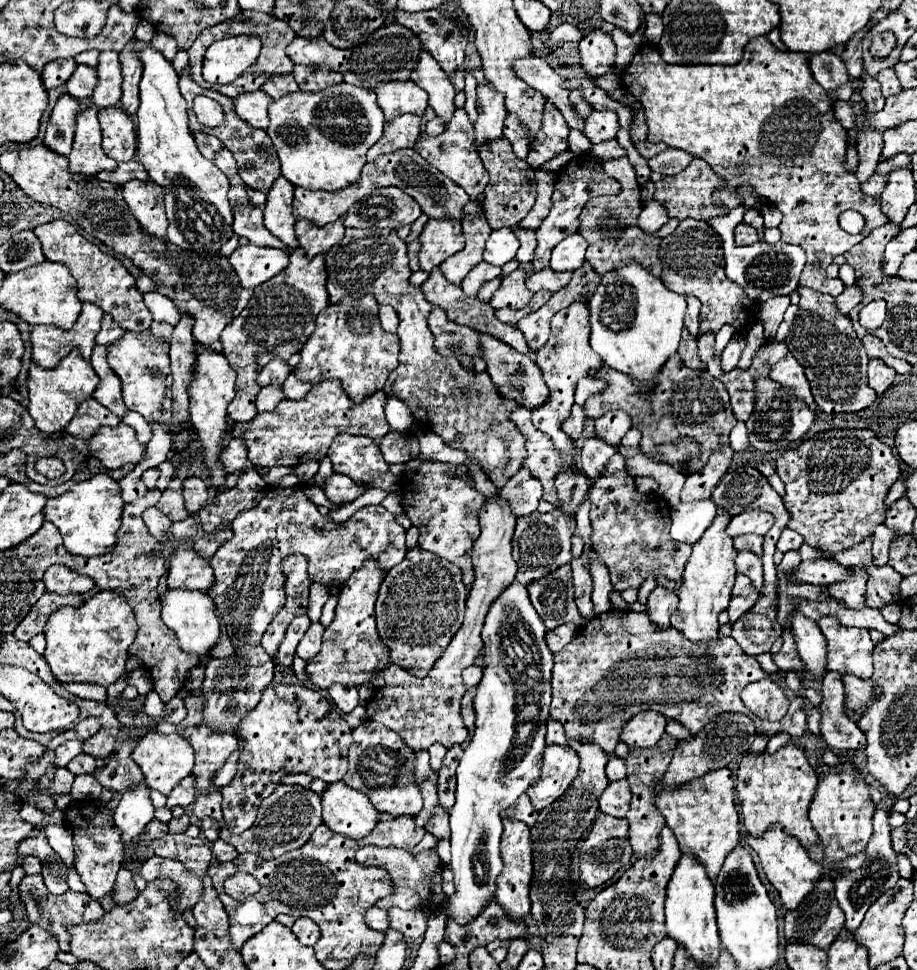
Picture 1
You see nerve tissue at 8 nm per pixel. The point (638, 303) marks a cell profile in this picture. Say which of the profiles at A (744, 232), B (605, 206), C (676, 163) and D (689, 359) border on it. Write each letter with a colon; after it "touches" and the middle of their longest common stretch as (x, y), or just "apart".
A: apart
B: touches (631, 261)
C: apart
D: touches (680, 339)

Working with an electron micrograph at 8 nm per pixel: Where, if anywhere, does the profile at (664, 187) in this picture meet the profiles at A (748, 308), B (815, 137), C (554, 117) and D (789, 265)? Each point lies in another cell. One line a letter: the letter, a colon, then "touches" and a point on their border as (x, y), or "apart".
A: touches (693, 218)
B: touches (710, 167)
C: apart
D: touches (716, 216)

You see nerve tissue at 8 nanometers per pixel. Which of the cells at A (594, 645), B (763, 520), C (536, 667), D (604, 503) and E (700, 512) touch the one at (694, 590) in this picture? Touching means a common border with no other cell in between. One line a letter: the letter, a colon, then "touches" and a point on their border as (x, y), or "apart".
A: touches (691, 641)
B: touches (725, 528)
C: apart
D: touches (685, 563)
E: touches (707, 528)

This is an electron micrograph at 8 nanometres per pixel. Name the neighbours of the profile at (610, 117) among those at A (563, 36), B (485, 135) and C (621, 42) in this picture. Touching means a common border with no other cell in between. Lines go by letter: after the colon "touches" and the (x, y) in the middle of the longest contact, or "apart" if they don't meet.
A: apart
B: apart
C: apart

